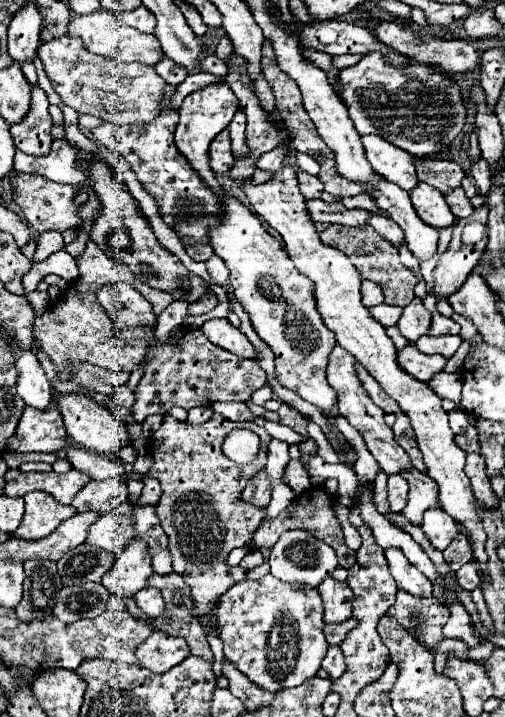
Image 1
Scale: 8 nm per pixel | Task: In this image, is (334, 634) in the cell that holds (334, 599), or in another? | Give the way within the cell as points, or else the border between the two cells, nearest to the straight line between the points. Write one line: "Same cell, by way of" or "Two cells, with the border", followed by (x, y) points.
Two cells, with the border (325, 624), (345, 623), (346, 621), (348, 621), (348, 619), (352, 618)

